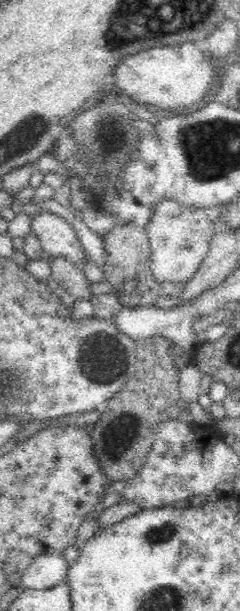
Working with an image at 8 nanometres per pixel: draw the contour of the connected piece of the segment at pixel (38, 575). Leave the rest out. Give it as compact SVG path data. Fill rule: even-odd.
M41 554L34 557L21 576L21 589L44 590L66 582L69 565L61 554Z

